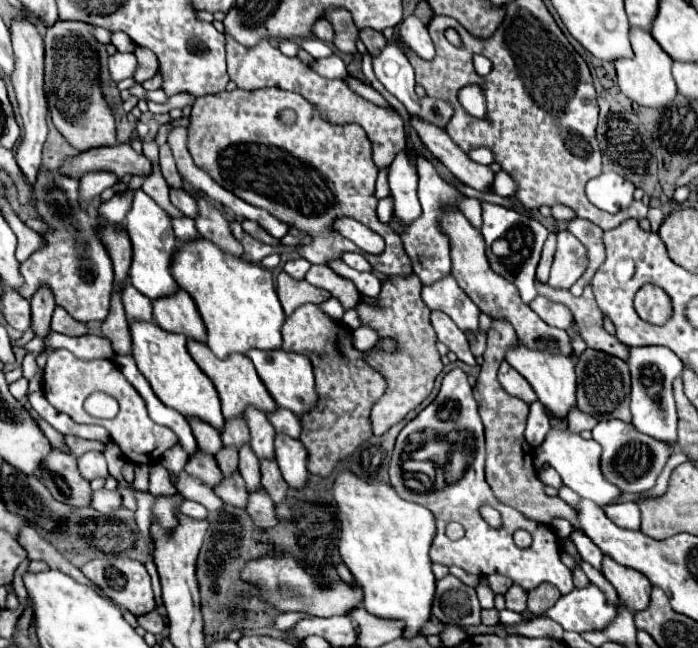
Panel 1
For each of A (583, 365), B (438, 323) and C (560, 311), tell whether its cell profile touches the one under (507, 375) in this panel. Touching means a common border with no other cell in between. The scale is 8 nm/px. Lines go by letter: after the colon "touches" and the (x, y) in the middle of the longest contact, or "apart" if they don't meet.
A: apart
B: apart
C: apart

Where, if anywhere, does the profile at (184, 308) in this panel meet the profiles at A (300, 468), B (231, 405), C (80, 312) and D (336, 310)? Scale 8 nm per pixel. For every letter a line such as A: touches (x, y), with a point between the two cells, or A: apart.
A: apart
B: touches (196, 341)
C: apart
D: apart

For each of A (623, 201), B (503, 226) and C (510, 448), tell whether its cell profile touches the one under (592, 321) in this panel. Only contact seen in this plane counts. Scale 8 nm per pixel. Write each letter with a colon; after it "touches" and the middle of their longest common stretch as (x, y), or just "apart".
A: apart
B: touches (535, 287)
C: apart

